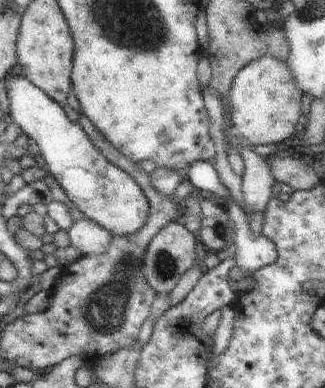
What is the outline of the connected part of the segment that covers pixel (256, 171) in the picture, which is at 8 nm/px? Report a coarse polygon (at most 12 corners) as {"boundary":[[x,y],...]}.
{"boundary":[[251,147],[244,161],[245,209],[261,213],[273,195],[271,165]]}

